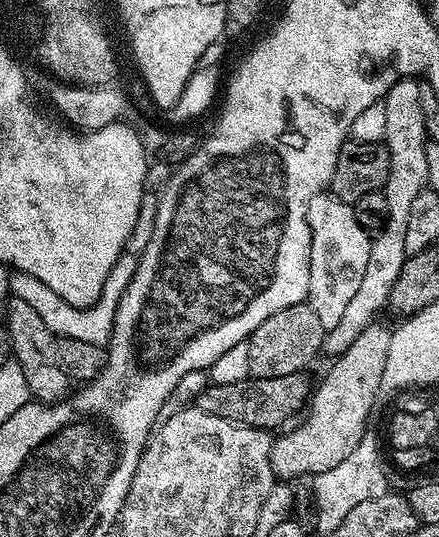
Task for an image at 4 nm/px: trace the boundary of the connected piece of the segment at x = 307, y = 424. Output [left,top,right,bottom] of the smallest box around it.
[271,323,392,479]

